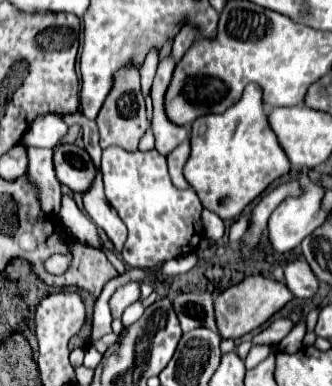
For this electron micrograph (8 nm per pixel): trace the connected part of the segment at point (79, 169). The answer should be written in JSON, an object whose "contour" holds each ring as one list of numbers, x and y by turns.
{"contour":[[58,144,54,148,54,166,58,180,80,194,90,190,100,172,88,152,76,144]]}

